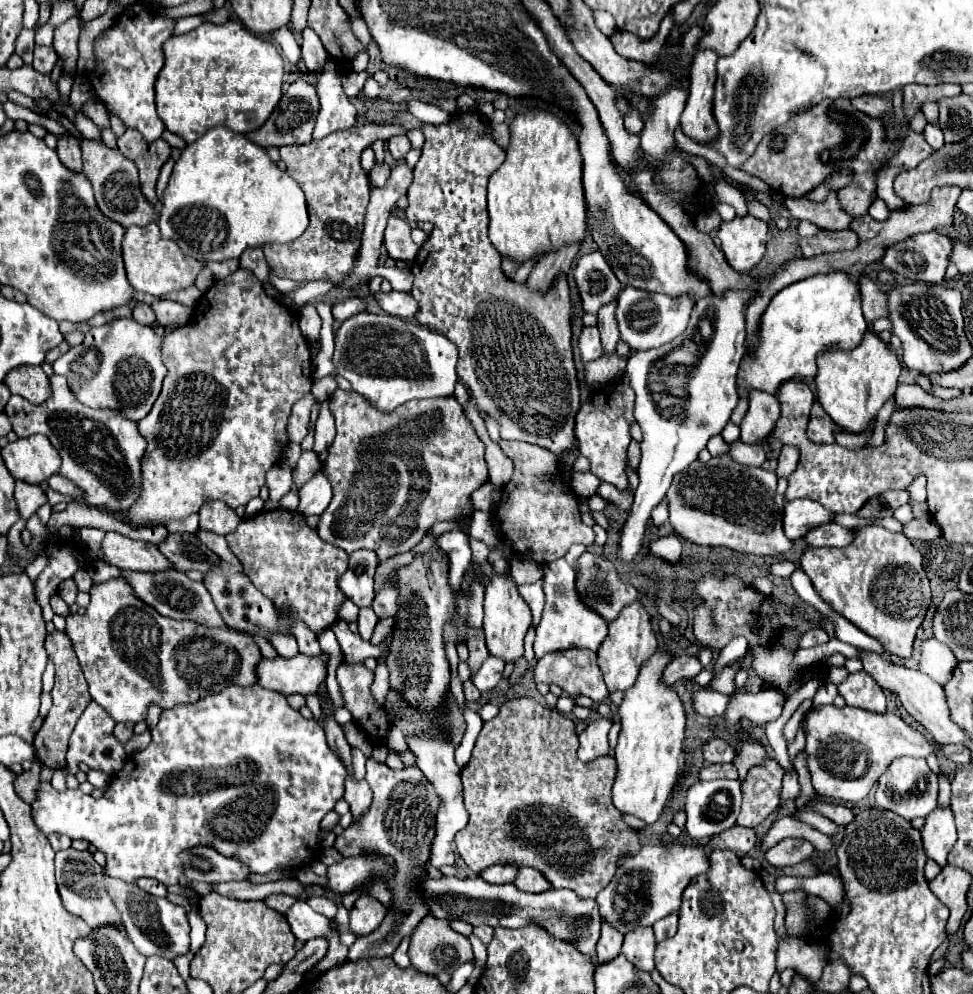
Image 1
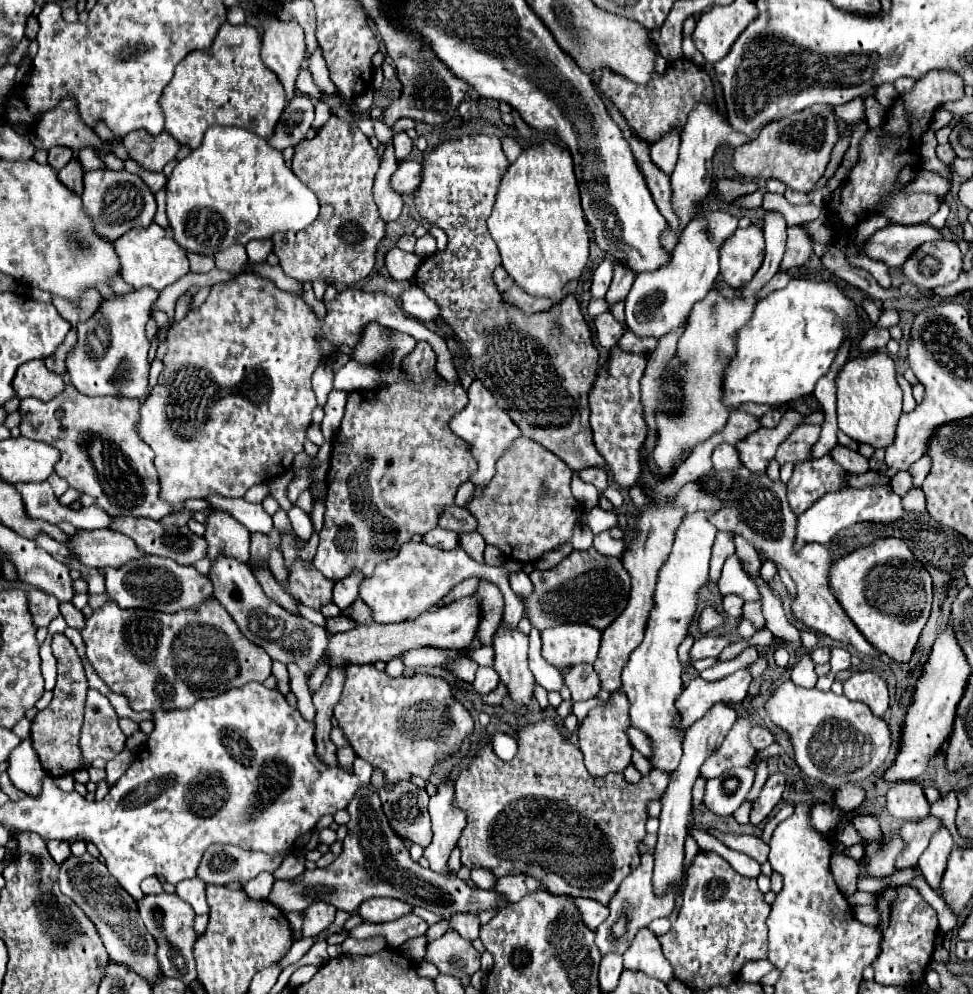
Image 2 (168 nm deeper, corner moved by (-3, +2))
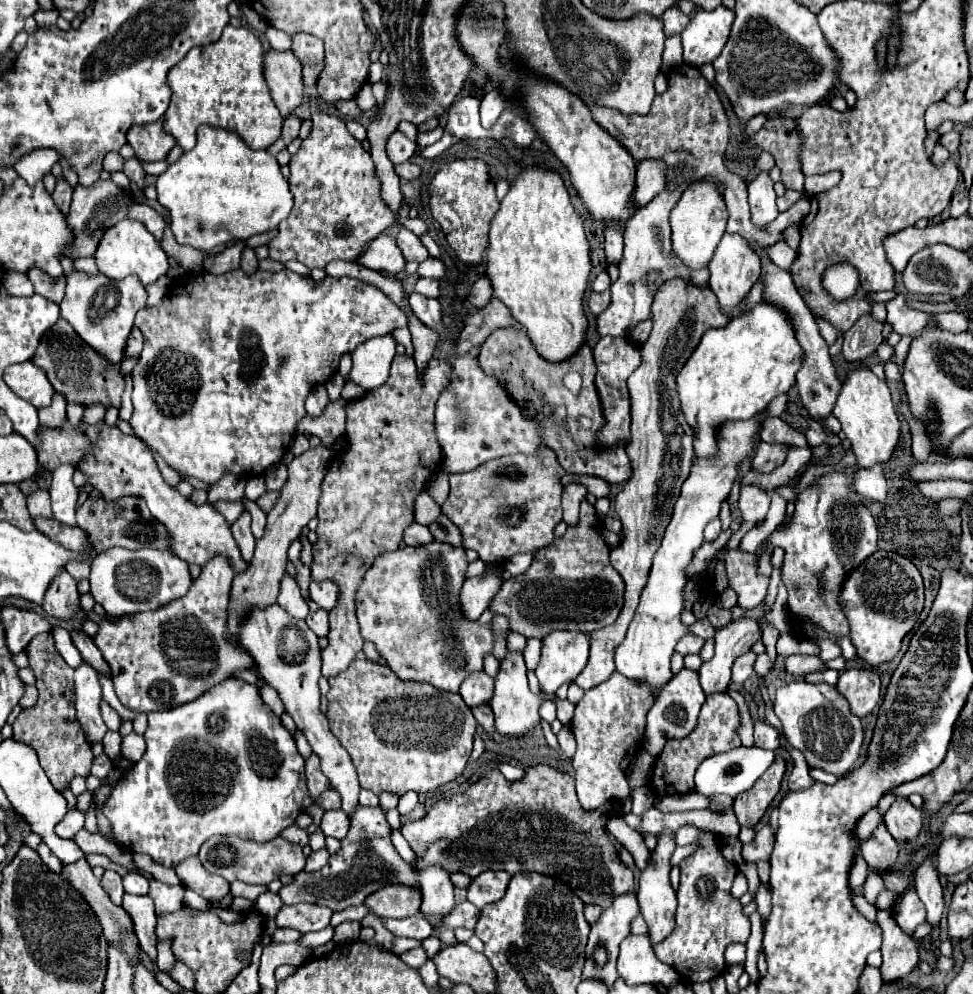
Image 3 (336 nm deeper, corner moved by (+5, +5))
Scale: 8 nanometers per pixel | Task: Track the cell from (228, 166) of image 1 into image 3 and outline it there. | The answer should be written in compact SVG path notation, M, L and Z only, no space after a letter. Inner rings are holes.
M203 125L197 129L197 145L183 153L181 159L177 159L175 163L169 165L169 169L165 173L159 175L157 179L157 201L171 213L171 229L175 233L175 239L181 243L181 245L191 245L195 249L201 249L201 251L211 251L215 249L217 245L221 243L229 243L229 241L243 241L243 239L249 239L253 235L259 235L259 233L265 233L269 229L275 229L283 219L289 217L291 209L293 209L293 197L291 197L291 189L289 189L289 183L287 179L281 175L281 167L277 163L275 157L271 157L271 153L267 153L265 149L251 149L243 139L239 139L237 133L229 131L229 129L219 129L219 127L209 127L209 125Z

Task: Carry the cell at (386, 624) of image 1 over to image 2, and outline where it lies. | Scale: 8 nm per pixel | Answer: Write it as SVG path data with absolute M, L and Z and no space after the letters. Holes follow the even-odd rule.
M467 578L467 580L463 580L463 582L451 592L451 596L447 596L447 600L443 600L443 604L449 604L451 600L459 600L459 598L463 598L465 594L467 594L467 596L473 594L473 592L477 590L477 586L479 586L479 578Z

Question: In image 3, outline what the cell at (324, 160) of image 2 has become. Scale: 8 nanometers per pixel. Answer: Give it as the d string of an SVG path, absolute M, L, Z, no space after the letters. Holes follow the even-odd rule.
M311 97L311 133L301 143L299 151L291 157L291 175L289 185L291 193L295 195L295 205L291 215L279 223L279 233L269 243L269 257L281 263L287 263L291 259L297 259L305 263L309 269L325 269L331 261L355 261L361 251L367 247L369 241L373 241L377 235L381 235L391 223L395 223L395 215L385 207L385 203L379 197L379 181L373 171L373 161L369 151L361 147L361 143L345 129L343 119L335 115L327 115L319 109L317 97Z

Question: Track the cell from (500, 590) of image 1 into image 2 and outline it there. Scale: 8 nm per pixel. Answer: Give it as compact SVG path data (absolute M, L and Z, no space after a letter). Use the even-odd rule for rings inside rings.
M517 628L499 630L493 638L495 648L495 670L501 682L507 686L509 698L527 706L533 700L535 678L527 668L527 636Z

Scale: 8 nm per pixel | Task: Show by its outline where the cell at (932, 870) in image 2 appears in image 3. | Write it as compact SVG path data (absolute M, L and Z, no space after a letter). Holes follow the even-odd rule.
M925 859L915 871L915 891L927 907L927 921L937 925L943 913L943 889L939 883L939 873L931 859Z

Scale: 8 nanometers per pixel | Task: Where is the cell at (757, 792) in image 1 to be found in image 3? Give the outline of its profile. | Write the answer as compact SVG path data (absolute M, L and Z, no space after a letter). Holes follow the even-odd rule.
M777 755L767 773L763 773L763 777L759 777L759 781L755 781L755 785L747 793L741 793L735 799L733 811L741 825L755 827L759 823L765 809L771 805L781 787L783 773L785 773L785 761L781 755Z

